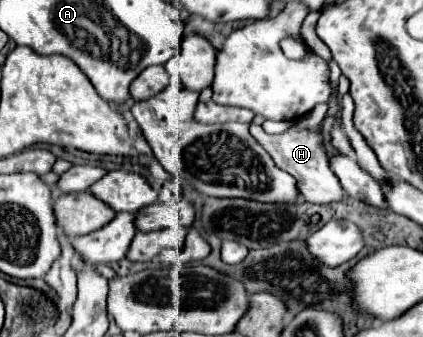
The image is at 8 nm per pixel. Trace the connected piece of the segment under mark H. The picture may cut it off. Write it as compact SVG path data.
M318 103L306 119L298 121L298 125L290 127L286 133L280 135L268 135L261 125L250 123L250 133L258 139L258 143L264 145L264 149L274 157L278 167L282 171L288 171L290 175L296 177L298 181L298 191L302 193L304 201L308 203L318 203L318 205L328 205L328 203L338 203L346 197L338 177L330 169L330 155L326 153L322 145L322 135L320 135L320 123L328 111L326 103Z

